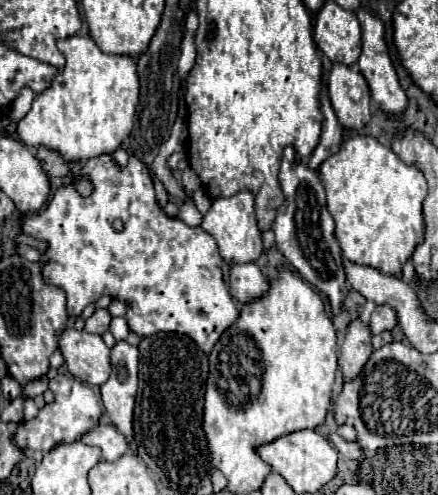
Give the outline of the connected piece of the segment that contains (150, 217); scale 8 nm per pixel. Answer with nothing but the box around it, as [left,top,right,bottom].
[16,155,240,353]

